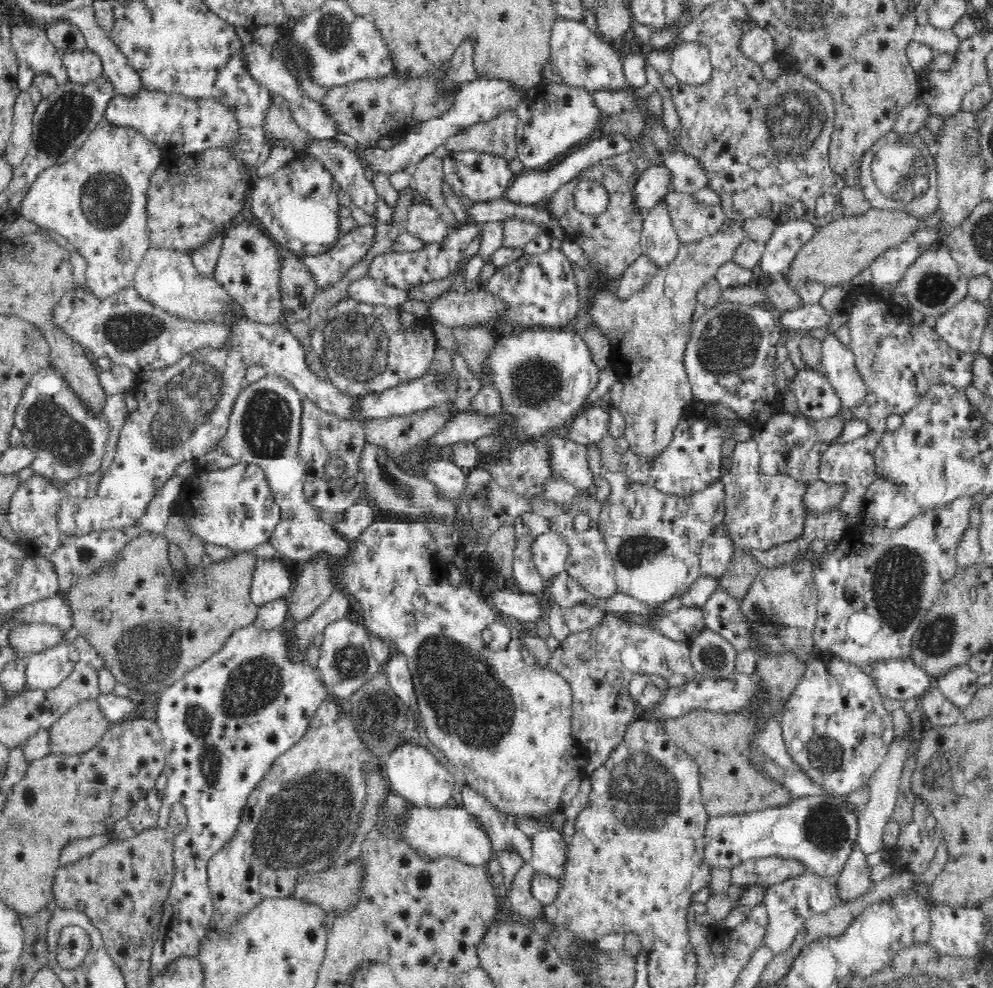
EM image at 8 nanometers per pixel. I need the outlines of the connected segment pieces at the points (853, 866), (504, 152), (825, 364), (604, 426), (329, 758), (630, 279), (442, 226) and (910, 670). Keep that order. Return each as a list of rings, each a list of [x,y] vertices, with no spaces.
[[[854,846],[854,852],[848,862],[844,865],[842,872],[837,876],[835,881],[835,898],[836,904],[846,904],[860,900],[872,892],[876,886],[872,878],[872,865],[868,861],[868,853],[862,852],[858,846]]]
[[[512,107],[504,109],[488,123],[478,123],[463,135],[451,139],[444,152],[472,152],[500,157],[506,163],[519,160],[518,124],[520,117]]]
[[[834,328],[829,329],[821,340],[821,366],[825,378],[835,388],[840,406],[851,409],[861,401],[865,388],[855,367],[855,354],[840,340]]]
[[[607,404],[600,407],[594,406],[589,410],[578,413],[575,419],[565,427],[565,429],[568,429],[565,438],[570,438],[573,441],[587,445],[595,445],[597,442],[604,440],[606,436],[610,435],[610,424],[612,424],[612,415],[610,415],[610,409]]]
[[[332,697],[320,706],[310,732],[290,751],[279,756],[271,772],[249,796],[234,840],[208,864],[213,928],[221,938],[230,938],[234,928],[264,900],[294,897],[300,886],[308,884],[308,880],[320,880],[320,876],[326,876],[332,868],[338,870],[340,856],[344,857],[348,848],[356,844],[356,836],[360,836],[360,822],[364,820],[370,775],[383,774],[384,758],[368,748],[354,723],[352,710],[342,708],[342,702],[342,699]]]
[[[639,252],[636,260],[633,260],[632,264],[621,274],[618,294],[623,298],[628,298],[628,296],[639,292],[656,276],[660,269],[660,263],[654,257]]]
[[[419,201],[410,208],[404,230],[419,240],[422,246],[440,244],[450,232],[436,208]]]
[[[911,658],[886,660],[867,671],[876,677],[883,696],[901,701],[924,694],[937,680]]]

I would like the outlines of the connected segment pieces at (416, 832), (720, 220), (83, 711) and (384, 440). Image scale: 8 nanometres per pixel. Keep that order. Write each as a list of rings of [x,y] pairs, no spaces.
[[[449,807],[432,810],[431,808],[412,808],[412,814],[408,818],[408,826],[404,828],[404,837],[412,843],[412,847],[420,852],[430,853],[432,856],[448,855],[463,860],[479,868],[488,865],[496,858],[490,833],[486,831],[482,819],[466,809],[466,807]]]
[[[672,192],[668,200],[672,224],[680,244],[700,241],[716,234],[727,220],[720,205],[700,203],[692,195]]]
[[[94,699],[73,704],[47,729],[49,752],[60,755],[86,752],[101,739],[109,723]]]
[[[430,408],[408,416],[374,418],[364,431],[368,443],[383,446],[395,459],[402,459],[420,442],[440,434],[448,423],[447,410]]]

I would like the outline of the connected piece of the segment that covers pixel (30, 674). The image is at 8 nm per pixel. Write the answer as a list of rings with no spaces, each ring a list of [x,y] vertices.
[[[60,642],[25,659],[24,678],[28,689],[49,689],[59,685],[79,660],[72,644]]]

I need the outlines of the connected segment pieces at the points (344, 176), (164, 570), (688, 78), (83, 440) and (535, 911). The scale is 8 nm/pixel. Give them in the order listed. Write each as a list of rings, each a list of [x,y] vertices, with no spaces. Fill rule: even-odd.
[[[316,139],[306,154],[315,156],[323,162],[332,176],[340,183],[341,190],[349,194],[350,202],[374,217],[376,211],[377,190],[369,178],[369,170],[362,166],[359,156],[348,150],[340,142],[329,139]]]
[[[163,534],[136,535],[116,552],[112,562],[104,562],[98,570],[84,576],[75,576],[64,590],[62,598],[69,612],[71,628],[100,653],[103,667],[108,669],[115,682],[124,684],[132,692],[159,692],[182,680],[194,667],[218,654],[228,639],[240,628],[256,623],[260,605],[252,599],[252,582],[256,557],[251,551],[238,553],[236,557],[213,563],[208,572],[196,572],[188,576],[188,596],[180,592],[180,576],[172,576],[172,588],[168,588],[168,543]],[[210,604],[210,616],[204,626],[192,626],[192,612],[202,612]]]
[[[678,41],[670,46],[671,71],[679,82],[688,87],[702,87],[713,78],[709,51],[699,43]]]
[[[54,366],[38,371],[29,380],[23,390],[13,414],[13,427],[20,430],[21,441],[18,446],[34,452],[35,458],[29,462],[29,467],[36,476],[52,482],[56,487],[68,486],[76,478],[86,478],[98,472],[102,458],[106,454],[106,442],[110,437],[111,426],[108,415],[103,408],[94,409],[82,397],[77,396],[70,383]]]
[[[524,864],[508,894],[513,908],[524,918],[542,915],[545,910],[545,904],[534,897],[531,888],[535,873],[533,864]]]

